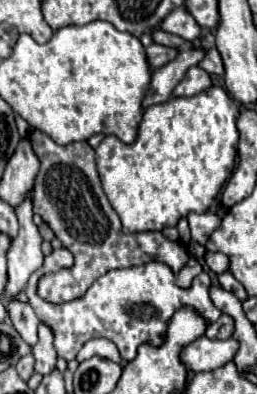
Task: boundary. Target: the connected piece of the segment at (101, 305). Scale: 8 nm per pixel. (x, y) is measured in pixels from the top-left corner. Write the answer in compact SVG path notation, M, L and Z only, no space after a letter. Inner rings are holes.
M67 248L53 250L51 256L45 258L43 266L35 270L25 284L25 294L29 298L29 304L33 306L39 320L53 330L55 350L65 360L73 360L77 352L81 350L81 346L91 338L107 338L115 342L115 346L121 352L121 358L133 360L139 344L143 342L159 344L161 342L169 316L173 316L173 312L185 304L195 306L201 312L201 316L205 316L209 322L215 322L221 316L221 310L209 298L211 280L205 272L201 272L195 278L189 290L183 290L175 284L175 274L171 272L171 268L161 262L149 262L143 266L109 270L97 282L91 284L91 288L85 292L83 298L77 298L69 304L49 304L41 300L37 296L37 280L43 274L57 272L69 266L73 266L73 254Z

